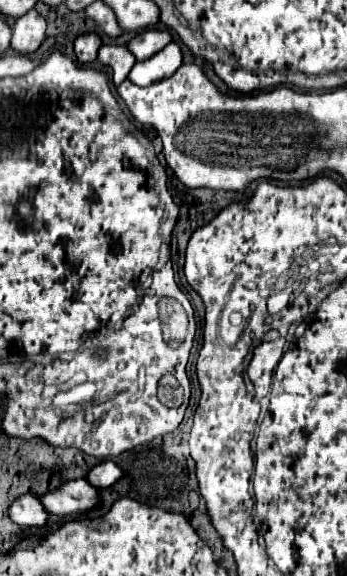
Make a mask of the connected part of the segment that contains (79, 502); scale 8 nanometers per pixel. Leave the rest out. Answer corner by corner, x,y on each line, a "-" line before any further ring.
75,479
43,495
41,503
53,515
61,517
87,515
93,507
99,505
99,489
89,485
87,479

